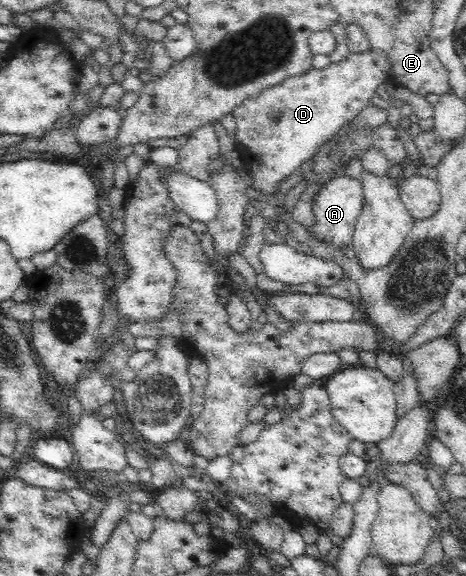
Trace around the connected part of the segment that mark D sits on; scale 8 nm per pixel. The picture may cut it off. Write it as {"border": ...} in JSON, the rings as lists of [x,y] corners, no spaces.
{"border":[[[367,50],[363,53],[350,53],[340,62],[333,62],[325,69],[309,68],[299,76],[286,77],[277,85],[269,85],[251,98],[244,100],[231,111],[234,117],[236,143],[242,157],[243,165],[251,178],[251,188],[259,193],[274,195],[281,183],[291,176],[297,167],[313,159],[318,149],[333,139],[343,127],[371,103],[377,86],[391,80],[389,58],[381,52]]]}

